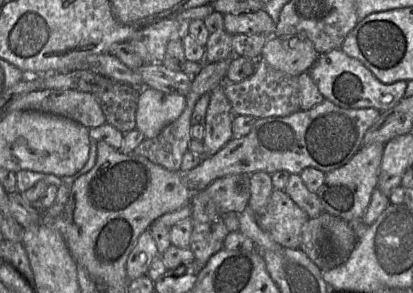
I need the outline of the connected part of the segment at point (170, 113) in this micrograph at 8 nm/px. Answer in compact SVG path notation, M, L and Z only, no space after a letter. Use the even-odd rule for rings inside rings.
M142 88L136 110L136 128L145 138L154 138L167 125L174 122L185 107L184 95Z

